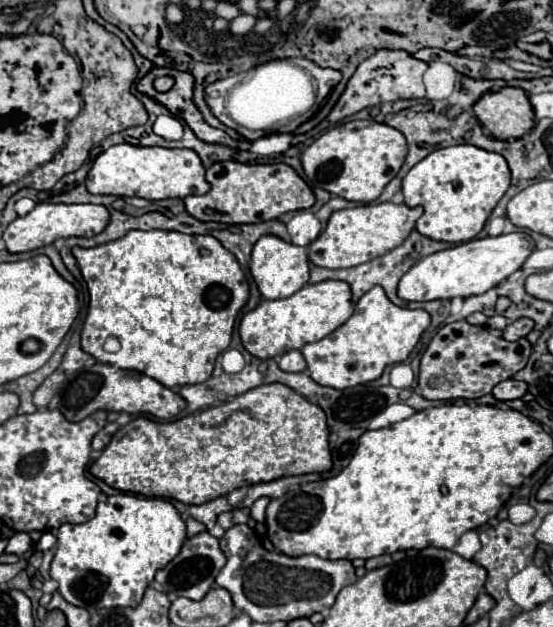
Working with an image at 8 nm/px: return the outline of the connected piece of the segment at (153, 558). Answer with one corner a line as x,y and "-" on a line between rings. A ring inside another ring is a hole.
119,493
119,495
101,495
99,499
99,505
97,505
97,515
93,519
89,519
87,523
65,523
59,527
57,531
57,547
55,547
55,557
51,561
51,579
55,579
59,583
59,593
63,595
65,601
69,601
71,605
77,605
77,607
93,607
93,609
101,609
101,607
137,607
137,603
143,599
143,593
145,589
149,587
149,583
153,581
155,573
159,569
163,569
179,551
181,551
181,545
185,543
185,521
181,519
179,511
169,503
169,501
163,501
163,499
149,499
149,497
137,497
137,495
131,495
131,493

